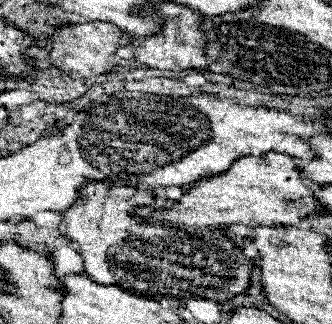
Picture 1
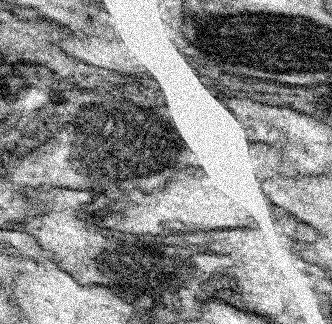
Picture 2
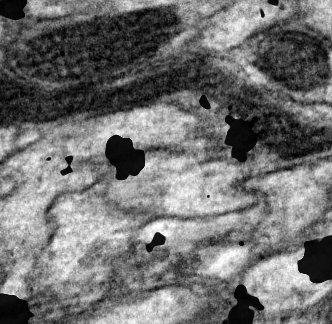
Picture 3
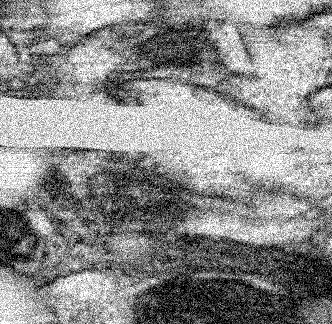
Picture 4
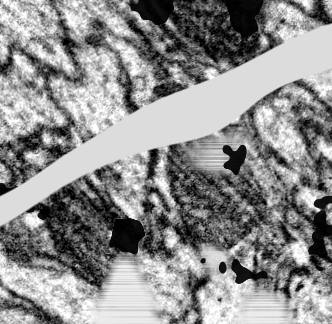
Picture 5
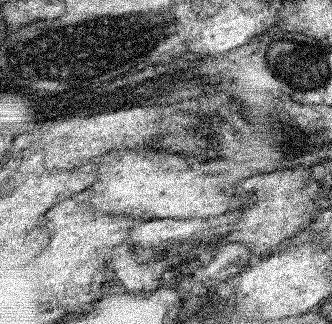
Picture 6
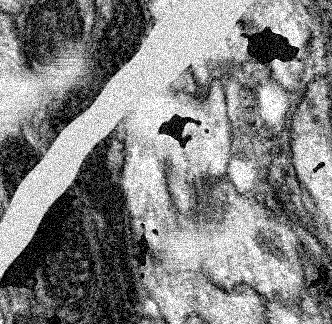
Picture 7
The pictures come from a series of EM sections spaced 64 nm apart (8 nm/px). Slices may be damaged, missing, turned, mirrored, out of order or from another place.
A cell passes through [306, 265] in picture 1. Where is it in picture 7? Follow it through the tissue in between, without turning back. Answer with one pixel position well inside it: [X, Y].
[245, 241]

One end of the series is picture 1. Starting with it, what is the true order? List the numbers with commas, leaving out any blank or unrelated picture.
1, 5, 2, 4, 6, 3, 7

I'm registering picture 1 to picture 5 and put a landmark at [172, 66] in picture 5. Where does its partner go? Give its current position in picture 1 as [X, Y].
[227, 108]

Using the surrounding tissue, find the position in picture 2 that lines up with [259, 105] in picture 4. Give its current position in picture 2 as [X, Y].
[234, 231]

